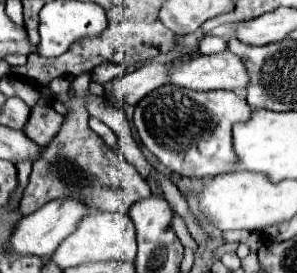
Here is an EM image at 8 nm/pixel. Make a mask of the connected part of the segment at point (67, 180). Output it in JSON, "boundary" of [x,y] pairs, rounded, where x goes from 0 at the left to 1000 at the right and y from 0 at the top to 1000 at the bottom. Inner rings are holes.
{"boundary":[[[226,363],[219,385],[232,399],[219,458],[205,465],[205,487],[178,509],[178,524],[152,538],[138,582],[111,597],[98,678],[77,700],[64,773],[77,788],[104,788],[172,729],[253,722],[320,758],[327,773],[428,780],[455,736],[502,722],[502,670],[461,634],[461,619],[434,604],[394,553],[354,531],[354,516],[293,465],[300,414],[286,399],[286,370]]]}

